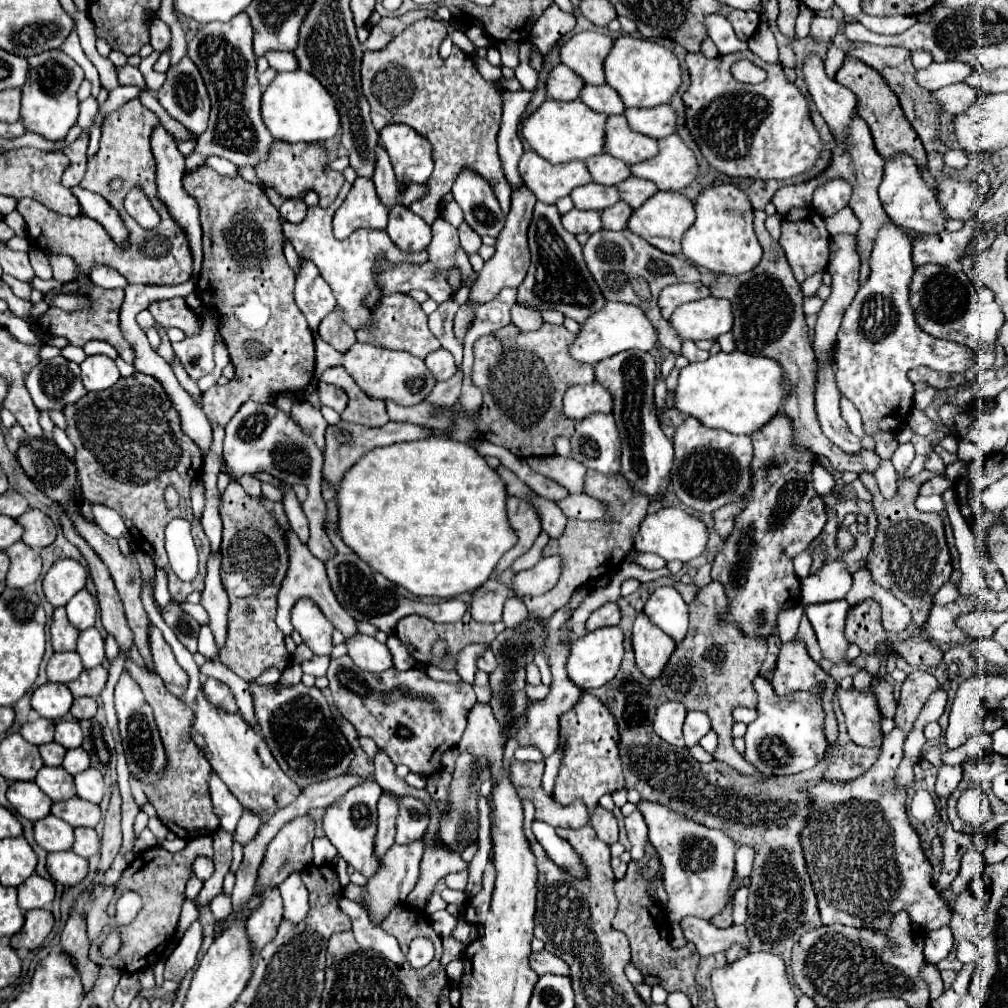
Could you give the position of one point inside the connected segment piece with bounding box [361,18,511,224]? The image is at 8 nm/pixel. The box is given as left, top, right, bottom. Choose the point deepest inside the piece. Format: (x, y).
(448, 102)

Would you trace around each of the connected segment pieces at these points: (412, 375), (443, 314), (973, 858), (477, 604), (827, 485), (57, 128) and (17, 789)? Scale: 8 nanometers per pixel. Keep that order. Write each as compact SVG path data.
M317 336L315 338L315 378L319 378L325 368L331 368L331 366L347 368L347 372L357 380L357 386L367 396L371 396L375 400L383 400L383 402L391 400L399 406L413 406L413 404L423 402L429 396L429 392L433 390L433 386L437 384L433 380L433 376L429 376L425 362L421 358L409 356L407 352L397 352L397 350L389 350L389 348L375 346L375 344L355 342L349 352L341 354Z
M451 298L439 305L439 308L429 316L429 328L435 332L443 348L452 353L458 368L461 368L463 361L463 348L457 344L457 338L453 336L453 319L459 304L455 298Z
M973 848L971 852L967 852L967 854L963 856L963 860L961 860L961 870L959 870L957 878L955 878L953 884L951 884L951 892L953 892L955 896L961 894L961 892L967 888L969 880L971 880L973 876L981 874L983 868L985 868L985 856L983 856L983 852L977 850L977 848Z
M487 580L473 592L469 614L475 622L499 622L509 588L499 580Z
M819 464L813 466L813 486L815 486L815 490L817 490L821 496L833 494L833 492L837 490L833 476L831 476L825 468L821 468Z
M49 50L39 56L29 58L29 78L23 86L23 102L21 102L21 122L27 132L35 132L45 140L59 142L67 136L69 128L77 122L79 100L77 88L85 80L81 66L75 64L61 50Z
M15 782L7 790L7 800L17 810L19 816L35 822L51 812L51 800L37 788L35 782Z

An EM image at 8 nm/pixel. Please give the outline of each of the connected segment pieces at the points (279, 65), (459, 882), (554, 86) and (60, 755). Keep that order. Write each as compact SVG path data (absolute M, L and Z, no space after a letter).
M267 52L265 58L269 60L269 66L273 66L277 72L285 72L285 70L295 70L297 68L297 60L291 52Z
M463 870L463 872L447 875L445 884L447 884L447 888L453 888L453 890L465 890L465 886L467 886L467 872Z
M557 64L549 72L545 86L547 86L547 96L551 100L571 102L571 100L579 98L579 92L585 84L581 84L581 80L577 80L577 76L573 76L573 72L569 72L569 68L565 68L563 64Z
M49 742L49 744L39 746L39 752L41 752L41 758L47 766L61 766L67 750L57 742Z

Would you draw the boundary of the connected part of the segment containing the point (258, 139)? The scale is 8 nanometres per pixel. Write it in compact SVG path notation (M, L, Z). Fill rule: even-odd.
M245 12L233 16L229 22L205 24L191 38L187 48L189 58L197 64L207 84L211 96L211 118L207 130L197 136L197 152L187 156L185 168L191 172L205 164L205 156L217 154L231 158L233 164L257 166L269 146L275 142L271 132L261 120L261 86L255 72L255 54L253 54L253 30Z

